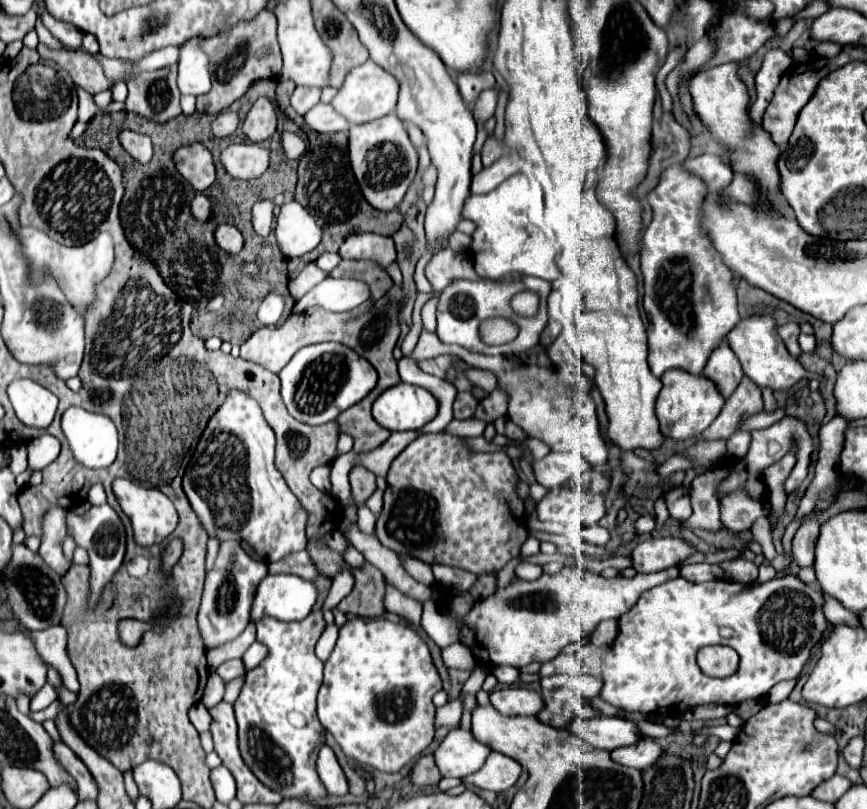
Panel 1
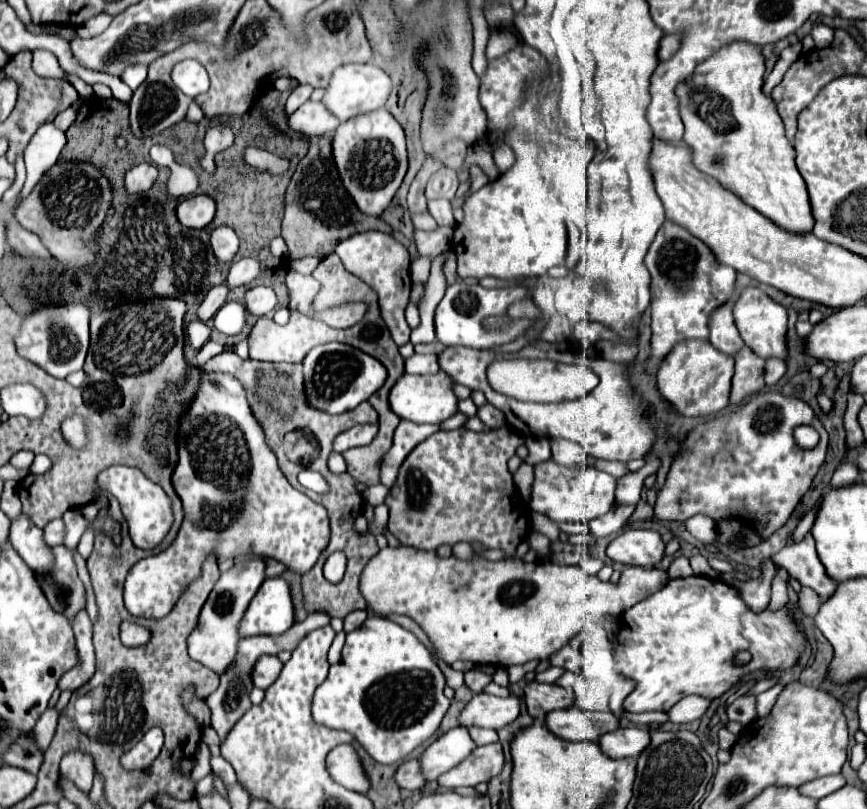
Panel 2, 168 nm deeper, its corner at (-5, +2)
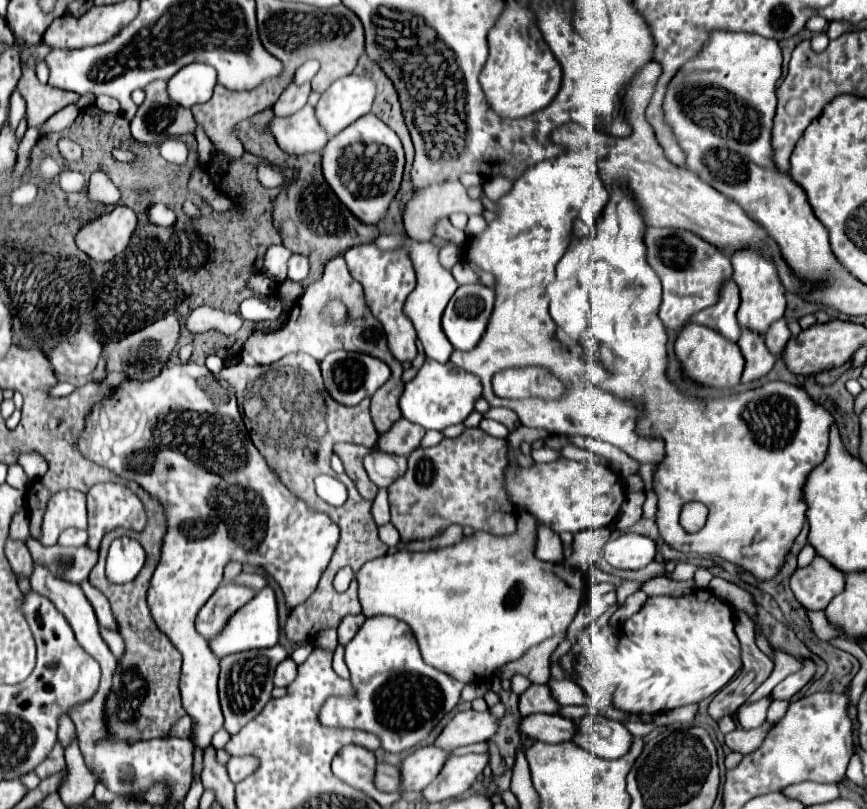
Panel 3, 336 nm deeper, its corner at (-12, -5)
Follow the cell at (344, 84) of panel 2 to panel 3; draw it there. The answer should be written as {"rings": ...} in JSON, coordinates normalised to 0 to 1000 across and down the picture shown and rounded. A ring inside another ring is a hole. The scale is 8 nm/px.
{"rings":[[[399,93],[388,98],[369,120],[364,145],[381,169],[406,155],[411,147],[429,137],[434,122],[434,103],[427,95]]]}

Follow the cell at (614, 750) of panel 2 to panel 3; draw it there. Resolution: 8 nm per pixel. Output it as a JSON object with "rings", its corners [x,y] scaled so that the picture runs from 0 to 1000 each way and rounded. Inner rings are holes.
{"rings":[[[685,884],[669,891],[662,916],[694,938],[715,938],[729,923],[729,909],[717,894],[704,889],[692,891]]]}

